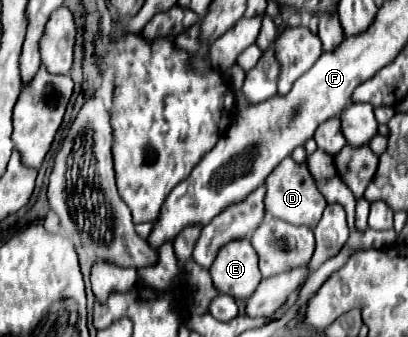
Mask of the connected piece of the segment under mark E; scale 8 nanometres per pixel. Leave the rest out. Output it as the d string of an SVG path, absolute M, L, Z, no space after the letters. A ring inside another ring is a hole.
M245 237L223 245L215 263L209 267L209 273L219 293L235 299L249 299L261 281L257 253L251 247L251 241Z

